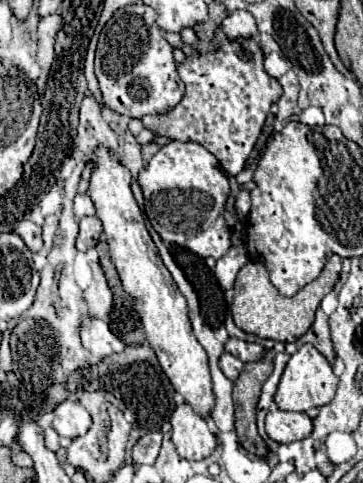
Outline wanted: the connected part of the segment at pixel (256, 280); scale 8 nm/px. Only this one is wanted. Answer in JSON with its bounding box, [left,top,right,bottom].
[230,254,341,342]

